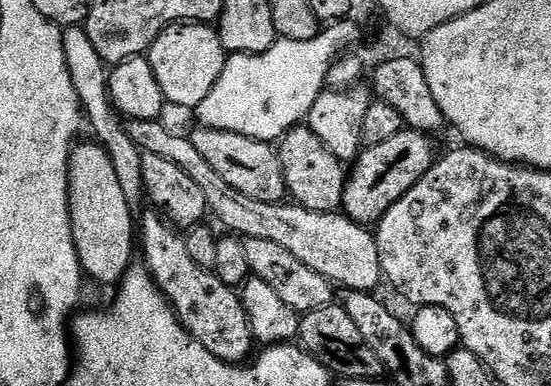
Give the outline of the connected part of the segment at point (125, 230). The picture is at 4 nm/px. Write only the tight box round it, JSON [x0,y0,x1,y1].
[68,142,136,285]

